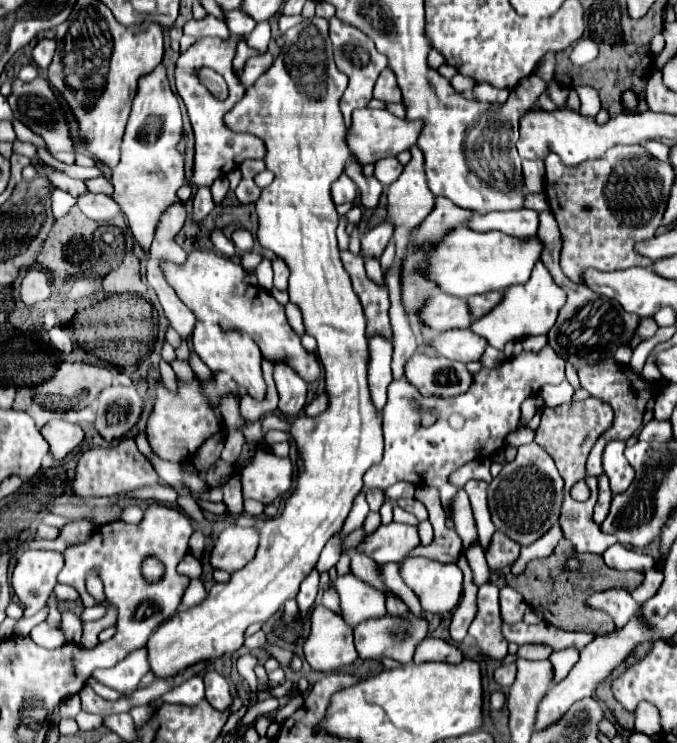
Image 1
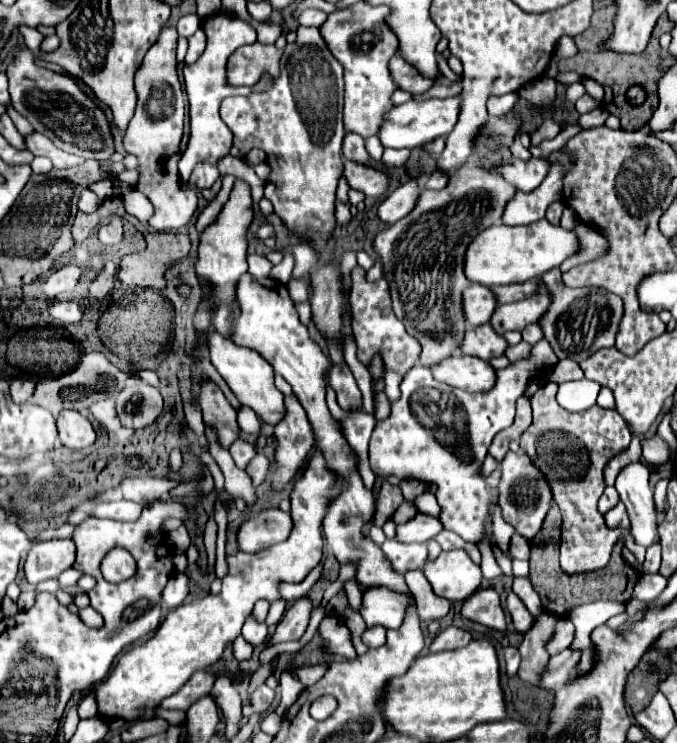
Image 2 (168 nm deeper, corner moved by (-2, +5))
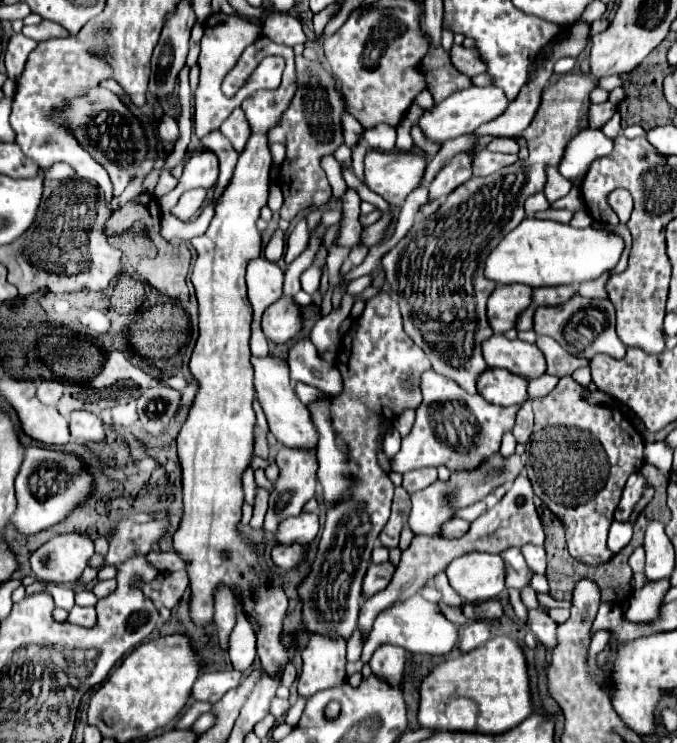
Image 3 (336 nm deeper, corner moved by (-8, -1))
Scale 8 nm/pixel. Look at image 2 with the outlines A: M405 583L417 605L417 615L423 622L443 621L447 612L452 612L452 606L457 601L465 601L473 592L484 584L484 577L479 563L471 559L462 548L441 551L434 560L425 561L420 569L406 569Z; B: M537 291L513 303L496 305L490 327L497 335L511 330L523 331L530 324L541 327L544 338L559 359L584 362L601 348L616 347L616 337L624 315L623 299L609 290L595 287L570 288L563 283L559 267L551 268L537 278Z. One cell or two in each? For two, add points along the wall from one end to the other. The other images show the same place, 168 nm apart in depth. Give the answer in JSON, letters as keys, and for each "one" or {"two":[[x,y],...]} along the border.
{"A":{"two":[[420,569],[432,592],[453,603]]},"B":{"two":[[541,277],[552,295],[552,301],[538,324]]}}

